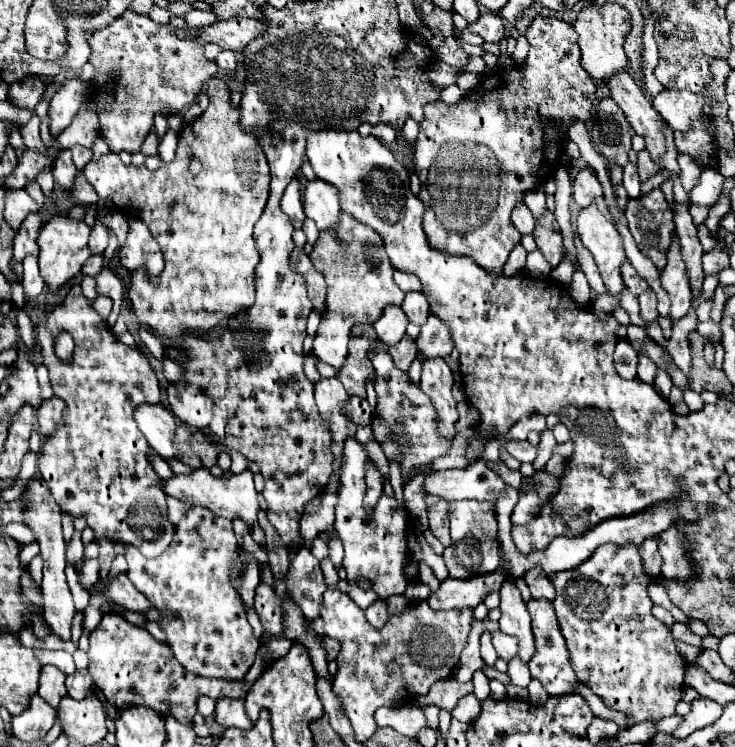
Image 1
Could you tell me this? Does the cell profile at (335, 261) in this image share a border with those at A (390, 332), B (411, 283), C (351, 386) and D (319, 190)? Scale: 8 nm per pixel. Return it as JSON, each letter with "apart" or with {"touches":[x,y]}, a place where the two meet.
{"A":{"touches":[383,310]},"B":{"touches":[396,283]},"C":{"touches":[346,355]},"D":{"touches":[337,224]}}

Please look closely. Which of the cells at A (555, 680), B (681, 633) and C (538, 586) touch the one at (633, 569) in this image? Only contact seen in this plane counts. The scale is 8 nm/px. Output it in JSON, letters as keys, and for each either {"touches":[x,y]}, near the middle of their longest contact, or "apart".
{"A":{"touches":[565,644]},"B":{"touches":[671,634]},"C":{"touches":[553,585]}}

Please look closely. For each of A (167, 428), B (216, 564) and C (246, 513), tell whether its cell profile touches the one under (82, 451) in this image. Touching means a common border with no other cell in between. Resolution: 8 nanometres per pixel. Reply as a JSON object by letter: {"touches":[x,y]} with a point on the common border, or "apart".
{"A":{"touches":[137,422]},"B":{"touches":[132,544]},"C":{"touches":[162,488]}}

